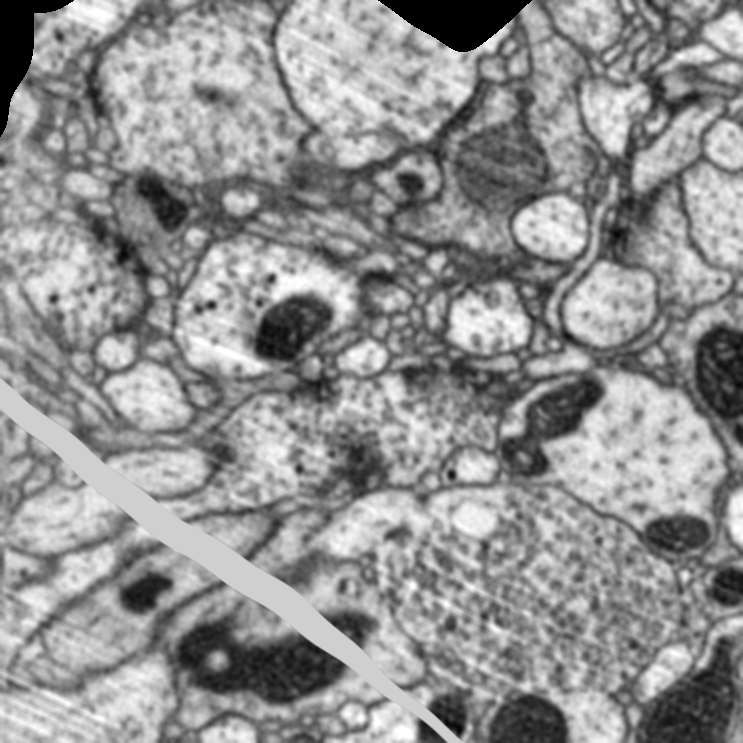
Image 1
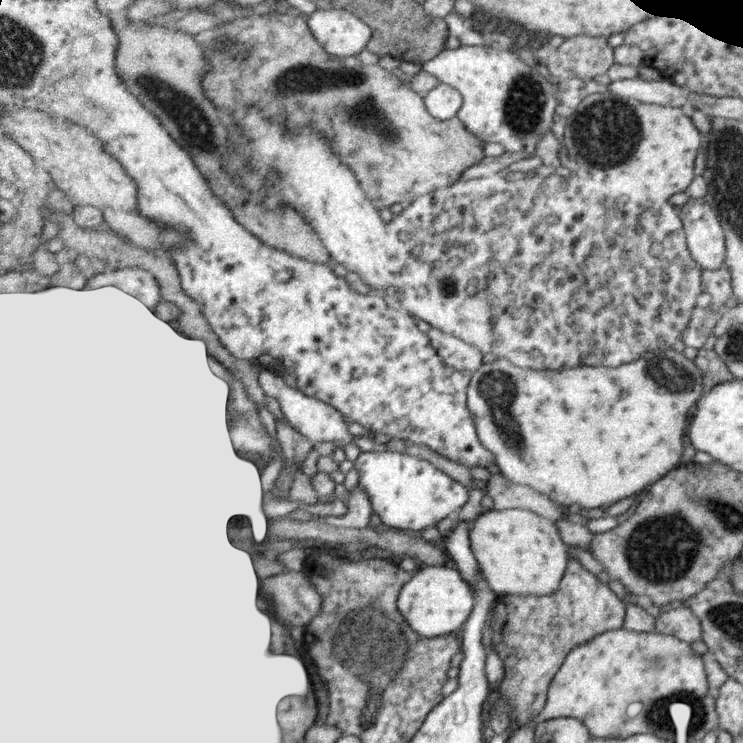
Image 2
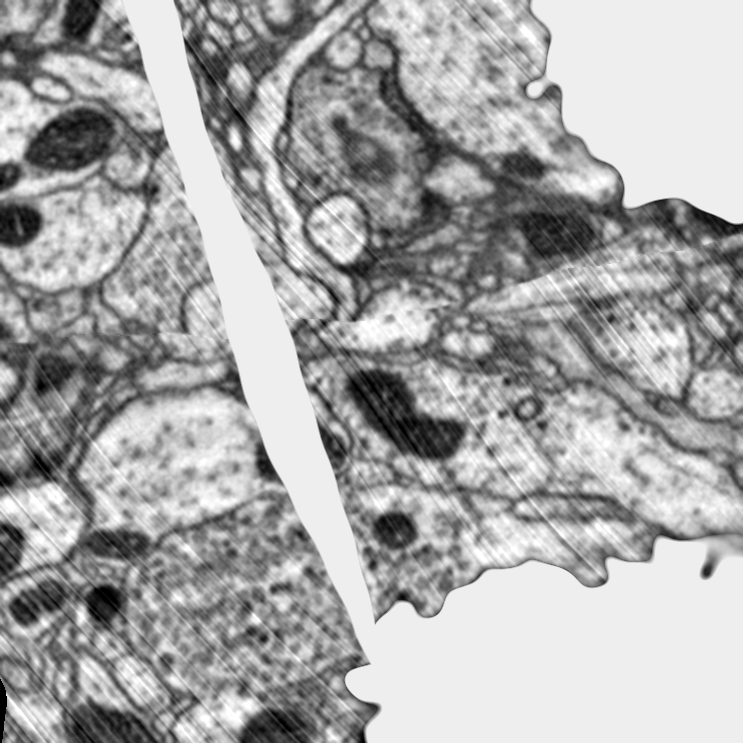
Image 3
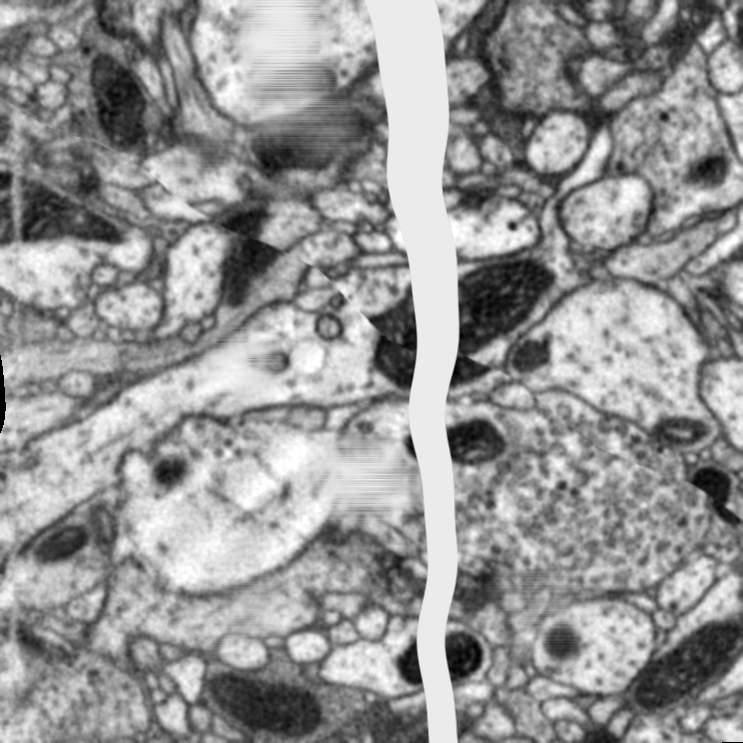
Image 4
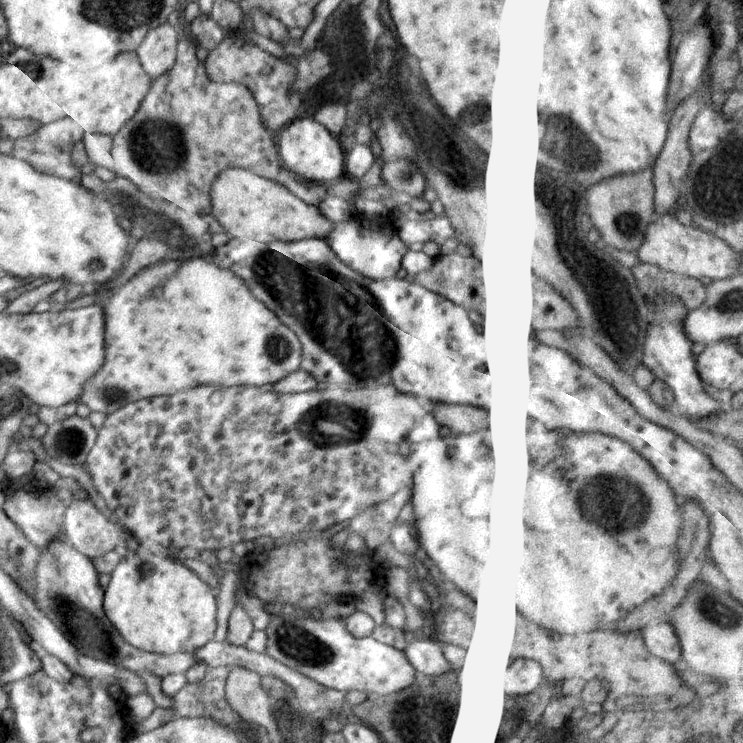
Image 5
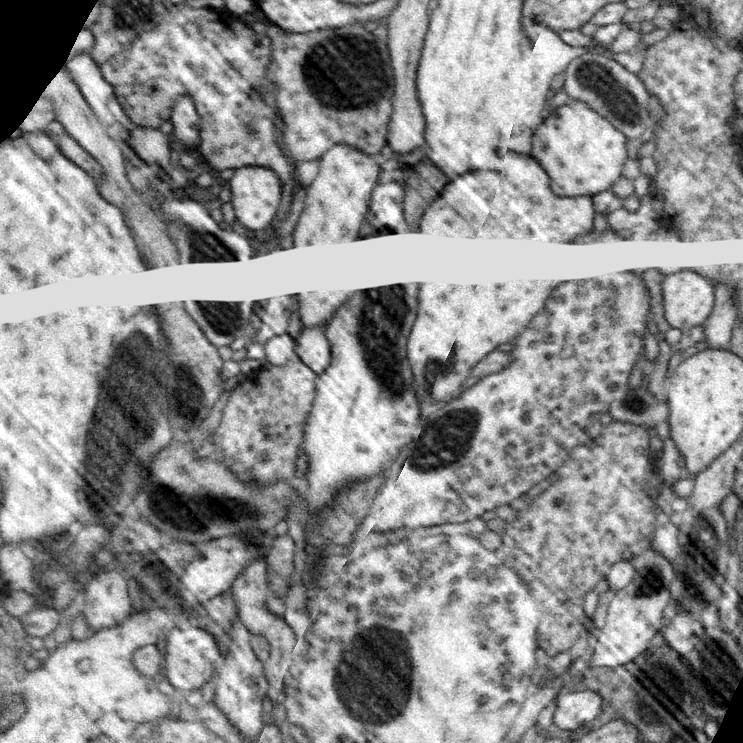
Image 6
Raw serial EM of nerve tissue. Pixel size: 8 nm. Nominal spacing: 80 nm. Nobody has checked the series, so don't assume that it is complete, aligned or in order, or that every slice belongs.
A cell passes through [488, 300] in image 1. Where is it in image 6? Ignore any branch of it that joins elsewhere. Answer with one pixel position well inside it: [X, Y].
[313, 348]

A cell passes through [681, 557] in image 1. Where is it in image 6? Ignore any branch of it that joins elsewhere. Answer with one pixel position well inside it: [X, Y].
[494, 218]

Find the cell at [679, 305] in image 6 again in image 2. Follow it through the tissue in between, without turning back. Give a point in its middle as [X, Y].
[706, 237]

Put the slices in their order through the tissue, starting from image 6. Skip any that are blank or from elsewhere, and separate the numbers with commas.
6, 5, 4, 3, 2, 1

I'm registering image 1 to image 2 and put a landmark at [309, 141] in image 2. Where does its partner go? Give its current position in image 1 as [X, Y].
[241, 632]

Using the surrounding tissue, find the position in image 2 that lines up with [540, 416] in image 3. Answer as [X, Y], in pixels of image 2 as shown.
[285, 342]

